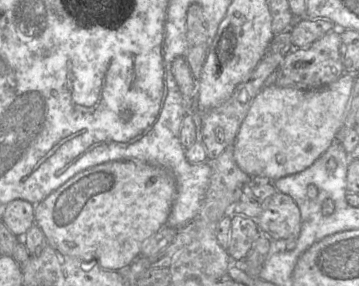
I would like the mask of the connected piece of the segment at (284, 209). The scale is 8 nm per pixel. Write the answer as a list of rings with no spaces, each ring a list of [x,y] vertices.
[[[279,191],[265,200],[263,211],[254,220],[260,233],[271,240],[297,240],[302,224],[300,210],[295,201]]]

